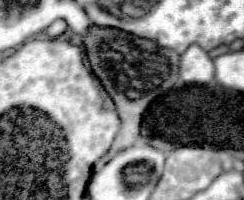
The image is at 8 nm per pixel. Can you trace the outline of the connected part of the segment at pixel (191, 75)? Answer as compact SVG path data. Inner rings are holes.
M190 45L180 55L180 79L184 83L198 83L198 85L206 85L214 79L214 63L202 47Z

